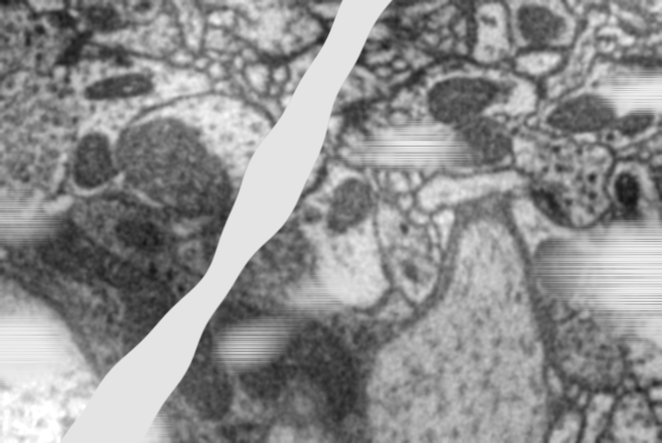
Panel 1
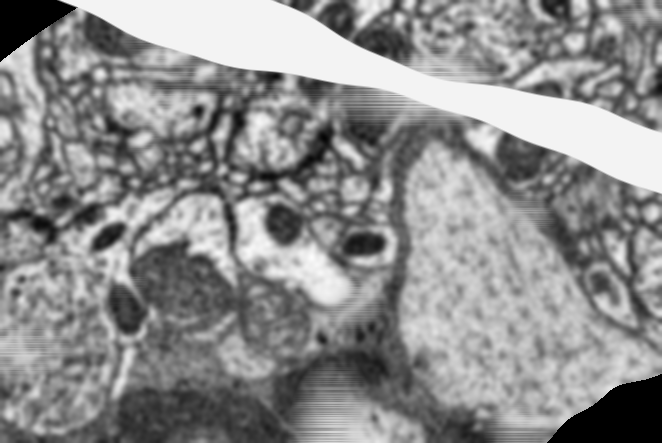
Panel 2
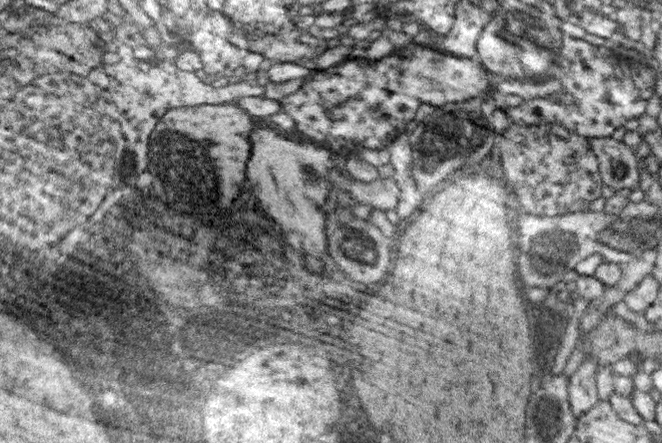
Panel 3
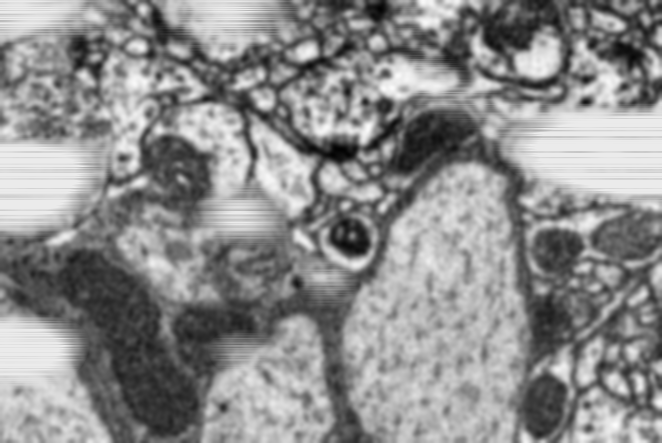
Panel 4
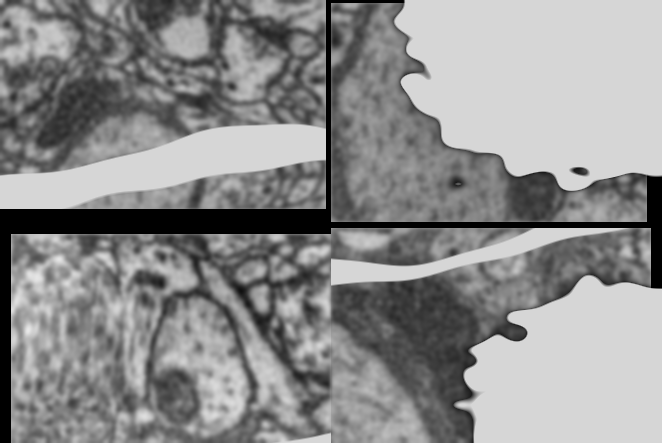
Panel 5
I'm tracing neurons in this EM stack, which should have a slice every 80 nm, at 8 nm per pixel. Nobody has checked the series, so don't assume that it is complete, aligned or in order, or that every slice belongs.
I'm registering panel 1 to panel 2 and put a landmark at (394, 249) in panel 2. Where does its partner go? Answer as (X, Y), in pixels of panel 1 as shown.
(422, 288)

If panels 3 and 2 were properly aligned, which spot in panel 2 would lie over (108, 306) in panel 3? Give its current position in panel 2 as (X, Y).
(192, 420)

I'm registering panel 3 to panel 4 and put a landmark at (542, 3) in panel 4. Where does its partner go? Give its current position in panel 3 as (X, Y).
(539, 6)

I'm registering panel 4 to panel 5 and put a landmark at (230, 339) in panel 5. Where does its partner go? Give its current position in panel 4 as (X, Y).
(230, 123)

